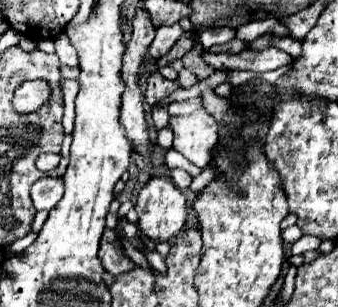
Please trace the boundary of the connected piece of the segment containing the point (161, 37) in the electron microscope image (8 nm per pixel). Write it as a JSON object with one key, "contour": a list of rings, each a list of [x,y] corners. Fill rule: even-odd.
{"contour":[[[176,23],[176,25],[170,25],[170,27],[158,27],[156,29],[156,37],[148,49],[150,57],[158,59],[162,55],[166,55],[170,51],[170,47],[184,35],[184,29]]]}

